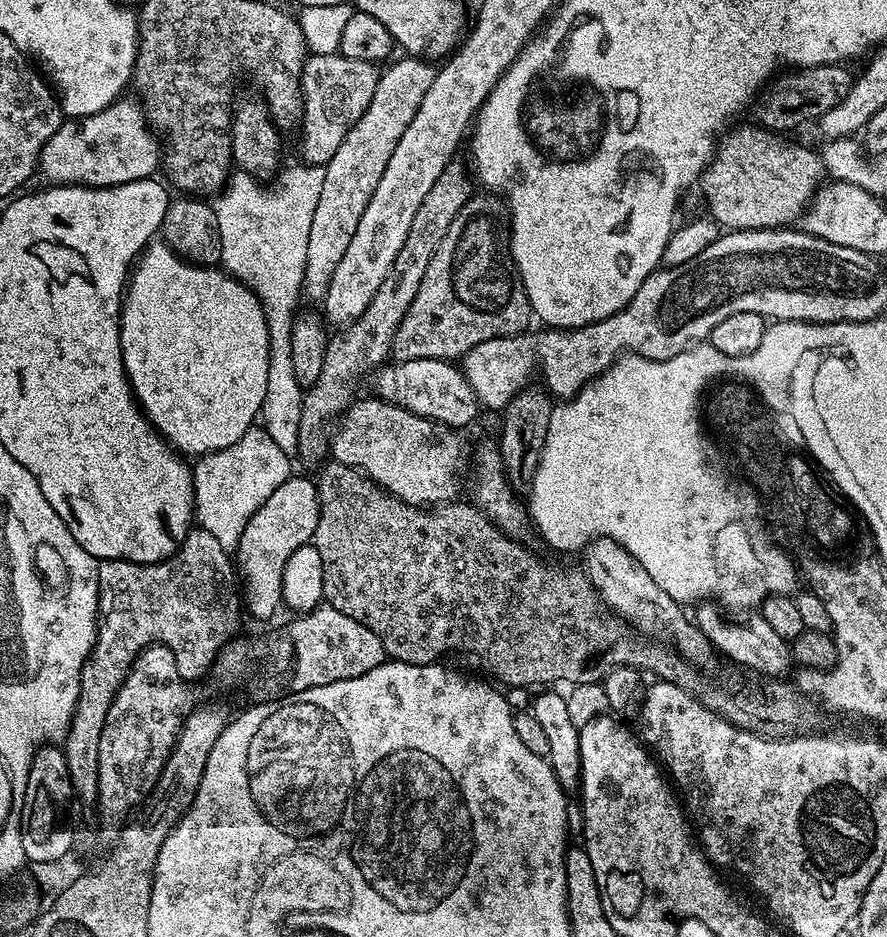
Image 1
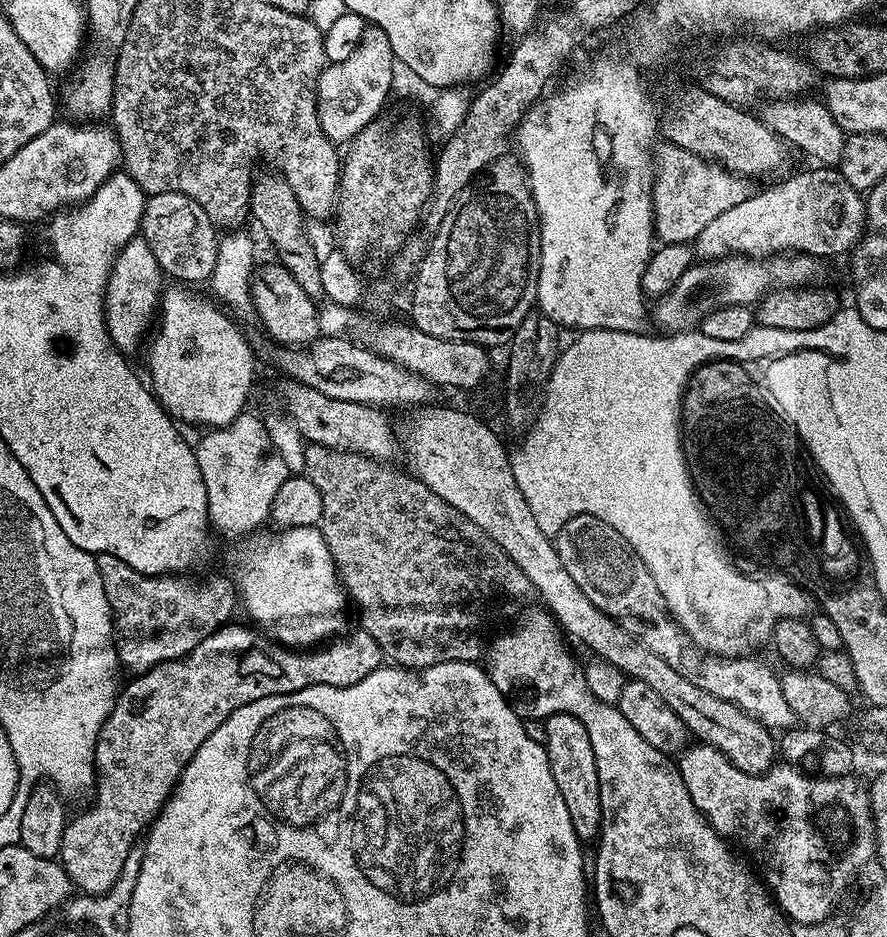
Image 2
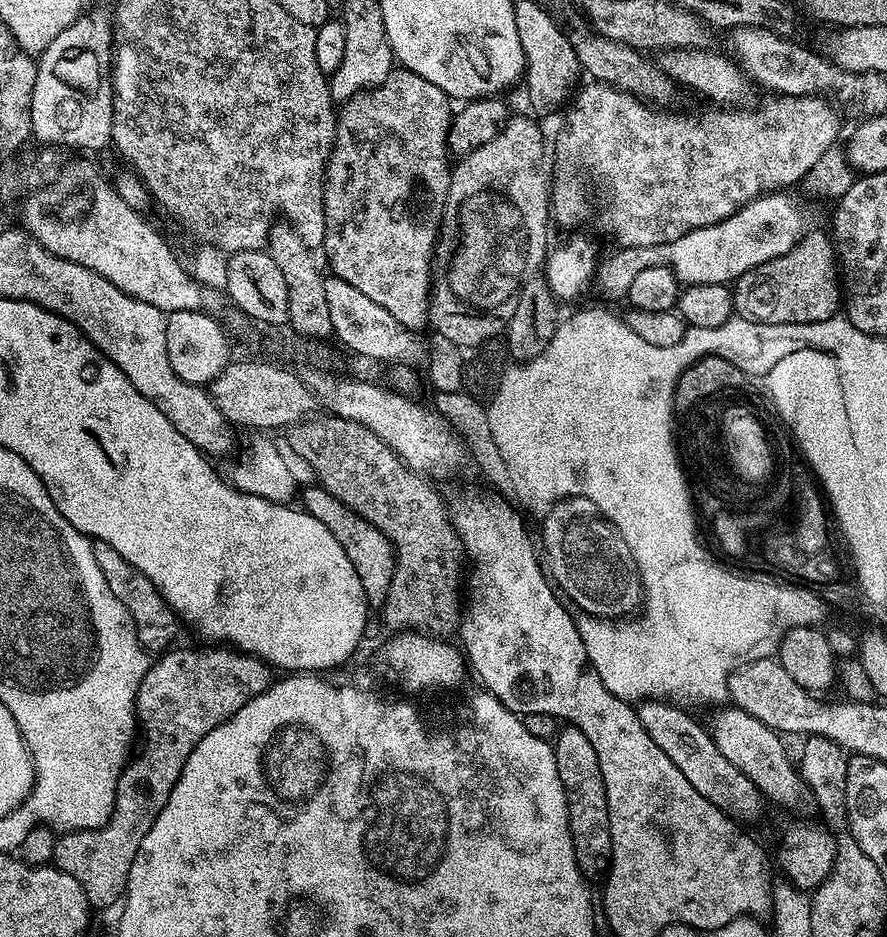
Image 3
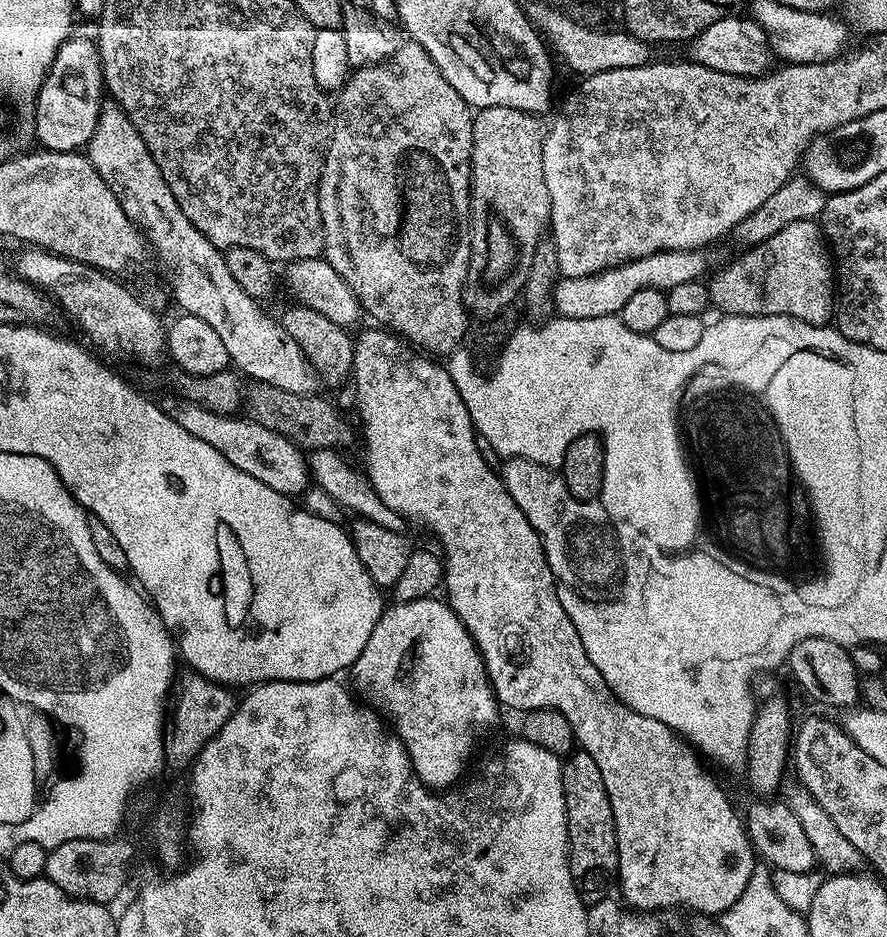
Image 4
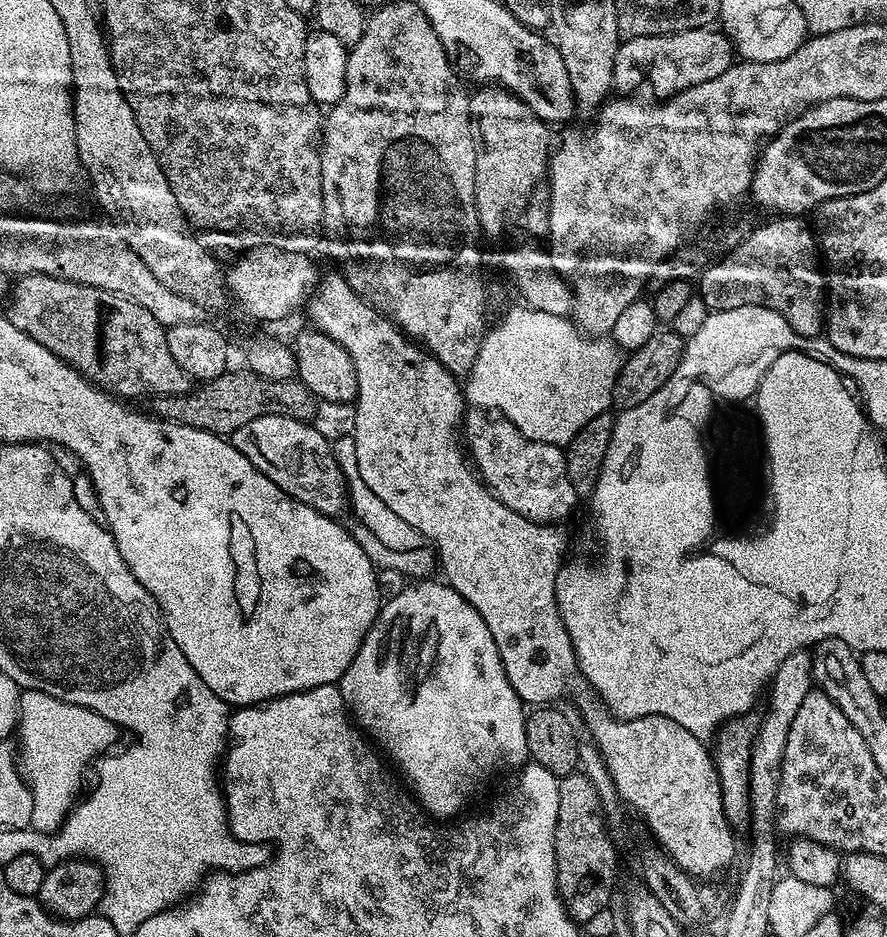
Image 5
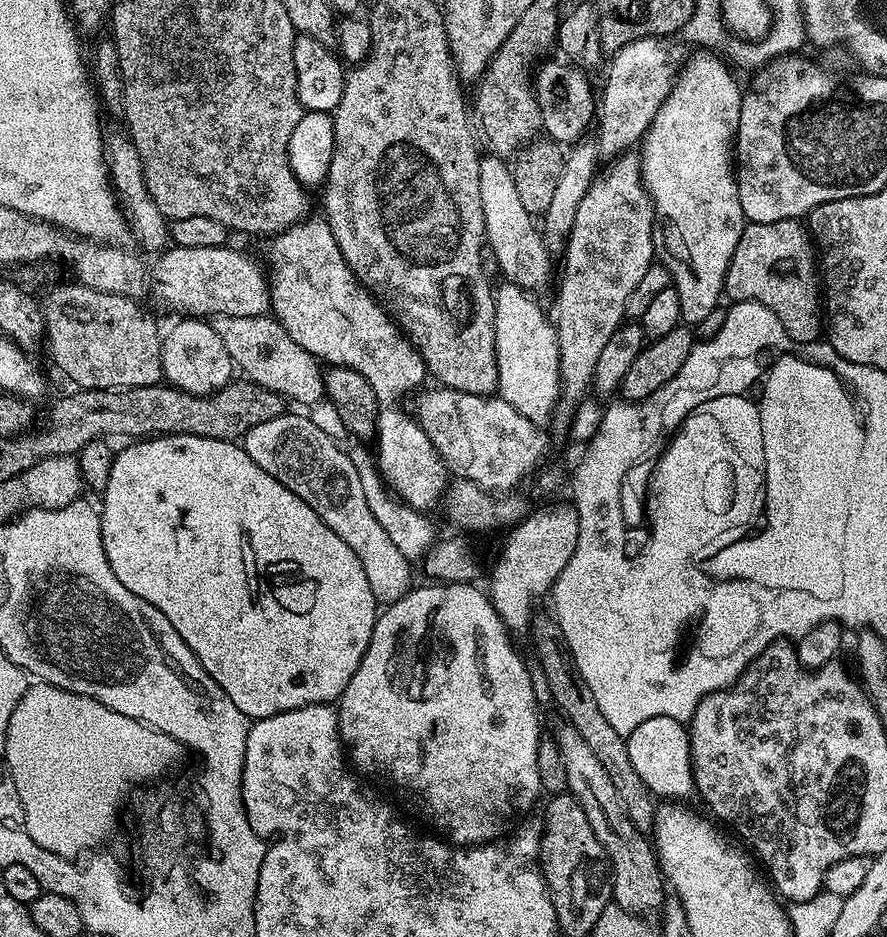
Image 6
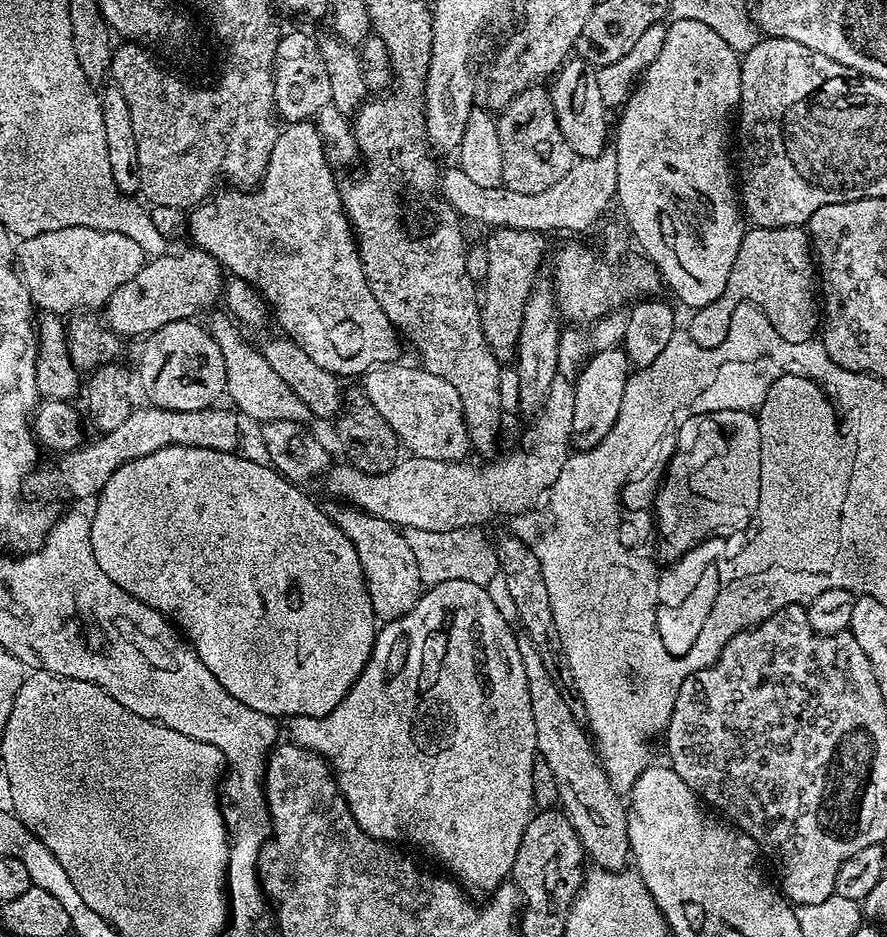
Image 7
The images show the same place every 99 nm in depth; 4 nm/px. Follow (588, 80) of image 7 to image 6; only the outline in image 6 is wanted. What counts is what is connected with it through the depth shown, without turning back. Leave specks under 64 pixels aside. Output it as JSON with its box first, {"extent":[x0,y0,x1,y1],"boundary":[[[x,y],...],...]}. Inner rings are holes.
{"extent":[534,59,598,146],"boundary":[[[549,59],[547,62],[541,63],[539,67],[535,69],[534,72],[534,87],[536,89],[536,101],[538,102],[538,106],[540,107],[540,123],[542,125],[543,131],[546,133],[547,139],[555,140],[556,143],[561,146],[571,146],[575,144],[576,141],[585,139],[587,132],[584,131],[586,131],[587,128],[591,126],[591,124],[593,127],[594,121],[597,119],[598,116],[598,96],[595,91],[592,93],[592,84],[590,81],[587,80],[586,77],[583,76],[582,73],[584,72],[581,71],[579,67],[573,66],[571,63],[568,62],[563,62],[564,64],[559,64],[558,61],[551,60],[552,59]]]}

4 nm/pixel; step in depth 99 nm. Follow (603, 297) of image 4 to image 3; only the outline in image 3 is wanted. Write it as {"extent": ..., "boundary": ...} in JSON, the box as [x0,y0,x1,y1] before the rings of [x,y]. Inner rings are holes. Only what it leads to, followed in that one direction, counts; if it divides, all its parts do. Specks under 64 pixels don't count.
{"extent":[595,191,805,301],"boundary":[[[783,191],[769,192],[766,196],[760,196],[752,200],[746,206],[742,206],[730,218],[718,222],[714,226],[702,226],[698,230],[690,230],[690,234],[682,234],[682,238],[674,238],[674,242],[662,242],[658,246],[630,246],[629,248],[617,247],[616,254],[608,261],[601,263],[597,269],[595,287],[600,287],[600,292],[608,300],[623,301],[630,290],[630,282],[634,277],[650,266],[662,266],[663,264],[680,281],[681,285],[690,284],[727,284],[731,285],[742,274],[786,254],[800,243],[805,235],[804,216],[800,208]]]}

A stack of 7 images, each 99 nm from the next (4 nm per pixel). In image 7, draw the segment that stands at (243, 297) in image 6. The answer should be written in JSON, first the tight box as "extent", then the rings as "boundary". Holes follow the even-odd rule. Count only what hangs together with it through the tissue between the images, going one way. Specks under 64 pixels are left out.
{"extent":[102,246,226,338],"boundary":[[[188,246],[177,256],[172,255],[149,259],[130,282],[122,282],[122,286],[110,294],[102,308],[102,320],[111,332],[121,338],[147,338],[170,322],[199,317],[199,312],[212,310],[207,308],[214,307],[216,300],[218,304],[226,283],[226,272],[216,259],[195,246]]]}

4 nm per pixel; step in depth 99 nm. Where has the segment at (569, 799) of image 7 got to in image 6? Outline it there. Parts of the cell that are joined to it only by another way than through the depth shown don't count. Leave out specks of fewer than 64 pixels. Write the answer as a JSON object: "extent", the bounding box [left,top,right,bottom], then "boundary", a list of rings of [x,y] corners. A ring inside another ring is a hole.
{"extent":[554,722,666,914],"boundary":[[[560,722],[554,733],[554,739],[558,746],[558,754],[562,754],[562,767],[566,770],[567,795],[575,798],[582,806],[586,819],[594,830],[594,838],[598,838],[604,851],[604,858],[608,862],[610,896],[615,907],[637,914],[659,913],[665,907],[663,904],[666,881],[660,875],[660,866],[653,845],[645,838],[641,829],[630,822],[618,798],[618,790],[614,790],[614,782],[610,782],[610,774],[606,774],[602,762],[598,762],[598,757],[582,739],[582,734],[578,734],[578,730],[574,730],[572,724]]]}

